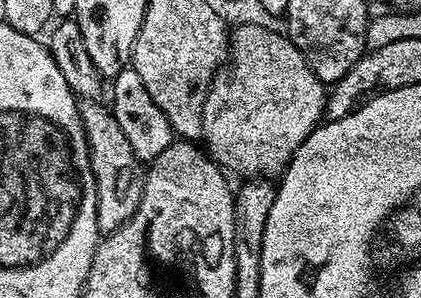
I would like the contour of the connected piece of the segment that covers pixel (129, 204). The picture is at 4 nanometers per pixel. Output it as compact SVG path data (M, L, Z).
M99 99L79 101L81 123L85 127L87 145L91 148L91 166L97 183L97 227L100 234L117 231L137 211L143 198L144 166L137 159L121 123L117 123L115 114Z

